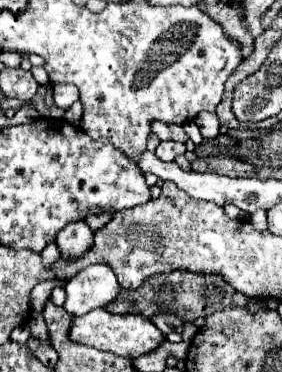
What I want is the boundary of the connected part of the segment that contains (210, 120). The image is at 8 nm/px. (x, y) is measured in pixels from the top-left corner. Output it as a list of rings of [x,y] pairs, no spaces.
[[[200,113],[196,115],[194,123],[198,125],[200,133],[204,139],[214,139],[218,135],[218,119],[216,119],[216,113]]]

